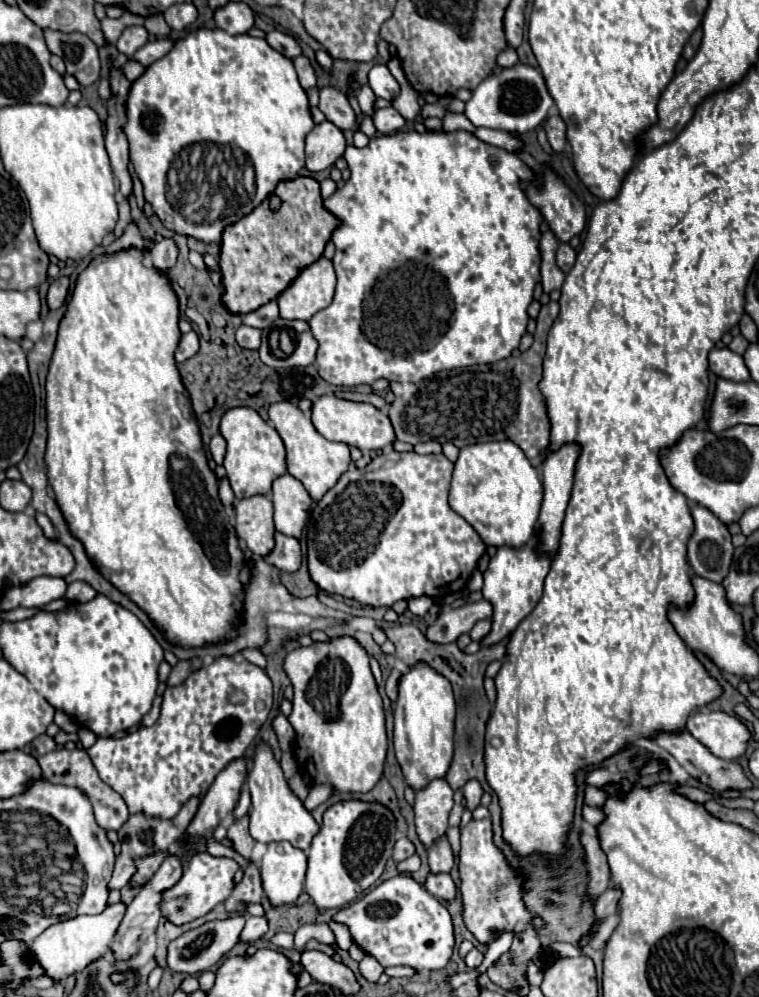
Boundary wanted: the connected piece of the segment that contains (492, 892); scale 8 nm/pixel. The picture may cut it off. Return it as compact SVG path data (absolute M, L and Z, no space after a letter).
M491 819L471 821L461 831L461 853L459 853L459 875L461 895L465 903L465 925L481 941L491 943L501 931L521 933L525 927L539 927L541 921L533 919L521 901L521 877L507 865L501 851L493 845Z

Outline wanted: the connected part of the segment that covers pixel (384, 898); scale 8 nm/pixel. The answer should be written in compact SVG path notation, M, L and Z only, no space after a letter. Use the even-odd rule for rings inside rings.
M409 875L383 881L373 891L365 893L363 899L339 909L333 919L347 923L353 941L383 967L411 965L417 971L443 969L455 947L449 911Z

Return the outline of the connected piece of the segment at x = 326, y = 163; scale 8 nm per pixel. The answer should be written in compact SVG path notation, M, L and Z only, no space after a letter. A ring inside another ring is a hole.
M323 121L311 129L305 139L305 153L307 153L307 169L309 171L323 171L331 167L337 157L341 157L347 147L343 132L331 121Z

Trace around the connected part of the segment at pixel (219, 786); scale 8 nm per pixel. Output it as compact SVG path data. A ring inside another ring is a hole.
M237 757L233 763L229 763L213 781L205 797L201 799L201 805L187 827L189 837L203 837L205 831L211 831L215 825L232 823L232 811L239 799L239 789L247 779L247 759Z

